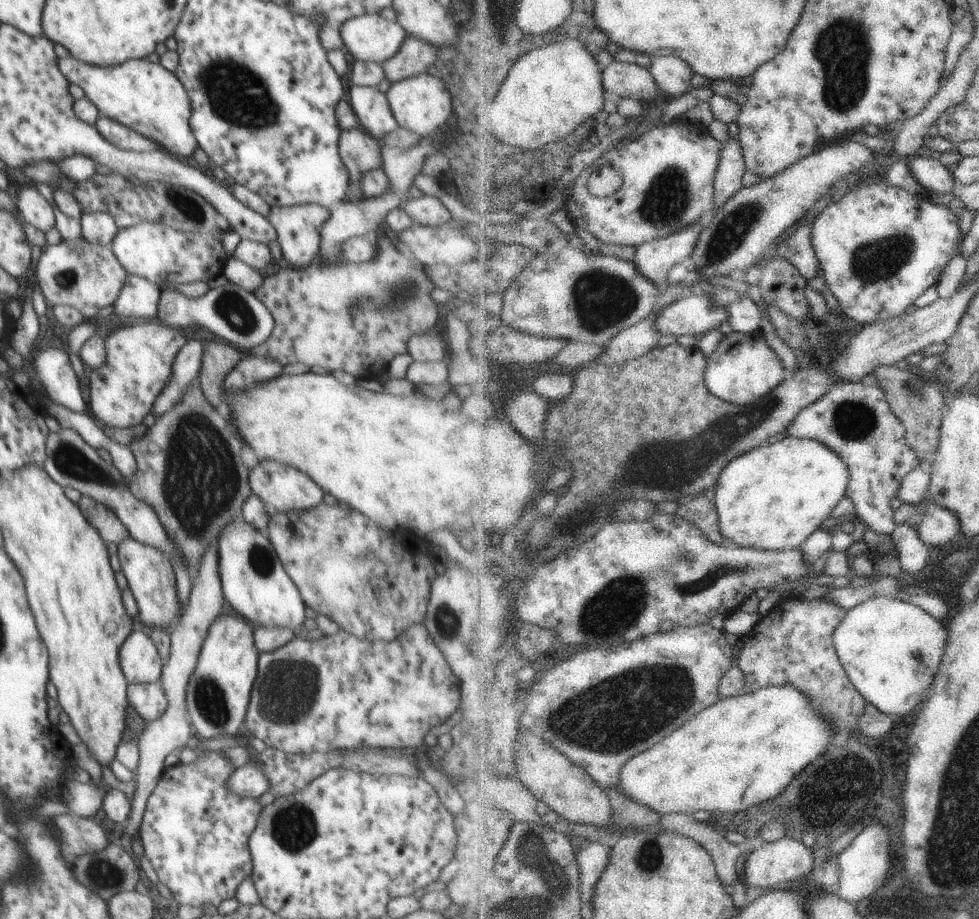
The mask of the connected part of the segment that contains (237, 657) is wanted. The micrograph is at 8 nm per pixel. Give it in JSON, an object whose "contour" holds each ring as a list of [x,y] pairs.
{"contour":[[[238,614],[219,615],[208,628],[196,668],[186,686],[186,708],[196,738],[242,736],[252,687],[258,676],[259,650],[254,644],[254,627]]]}

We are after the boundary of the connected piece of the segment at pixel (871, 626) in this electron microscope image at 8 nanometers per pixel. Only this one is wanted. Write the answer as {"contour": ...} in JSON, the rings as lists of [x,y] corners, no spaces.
{"contour":[[[880,596],[852,608],[835,632],[835,641],[852,682],[869,703],[888,714],[910,714],[934,680],[946,636],[940,620],[920,606],[902,598]]]}

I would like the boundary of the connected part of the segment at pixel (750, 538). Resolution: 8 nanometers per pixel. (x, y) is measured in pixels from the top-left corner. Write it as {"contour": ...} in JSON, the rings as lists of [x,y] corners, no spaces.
{"contour":[[[785,431],[782,436],[782,440],[776,441],[775,444],[772,442],[765,443],[755,450],[744,454],[737,460],[734,460],[725,470],[723,476],[720,478],[719,484],[716,487],[717,496],[715,499],[715,504],[719,509],[719,520],[721,522],[721,528],[723,534],[730,538],[732,541],[736,542],[736,546],[739,547],[755,547],[762,549],[763,551],[787,551],[790,549],[798,549],[802,547],[818,530],[820,526],[828,520],[834,514],[834,510],[838,508],[838,504],[847,497],[849,488],[851,486],[852,472],[848,467],[846,461],[843,460],[841,455],[834,449],[827,446],[822,441],[818,441],[812,438],[794,437],[789,435]]]}

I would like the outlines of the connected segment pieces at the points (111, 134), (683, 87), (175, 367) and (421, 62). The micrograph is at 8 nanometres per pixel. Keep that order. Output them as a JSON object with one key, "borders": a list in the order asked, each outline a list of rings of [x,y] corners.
{"borders":[[[[99,116],[94,125],[96,130],[98,130],[98,134],[106,142],[110,142],[112,146],[116,146],[116,148],[139,153],[155,151],[159,148],[156,142],[152,142],[152,140],[136,134],[134,130],[118,124],[117,120],[110,120],[110,118]]],[[[677,56],[654,58],[651,66],[660,88],[668,94],[679,97],[690,92],[695,70],[687,60]]],[[[189,340],[176,354],[176,360],[172,364],[172,378],[158,394],[150,413],[159,419],[166,410],[172,410],[172,404],[178,404],[184,392],[190,388],[190,384],[198,381],[202,362],[202,348],[206,348],[203,342]]],[[[407,34],[400,50],[381,64],[385,78],[394,83],[426,73],[437,60],[437,50],[434,44],[428,44],[416,36]]]]}

